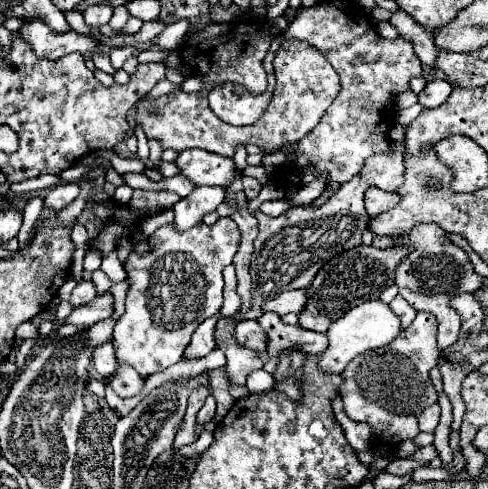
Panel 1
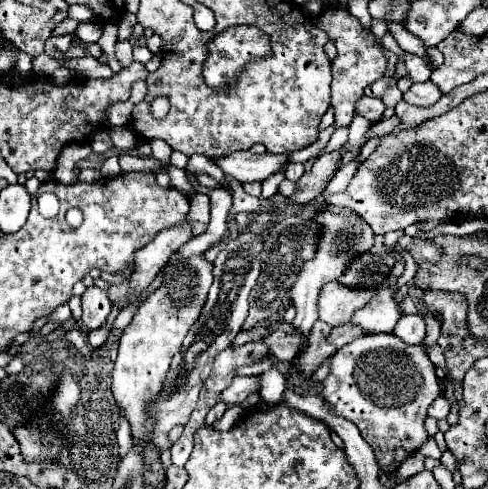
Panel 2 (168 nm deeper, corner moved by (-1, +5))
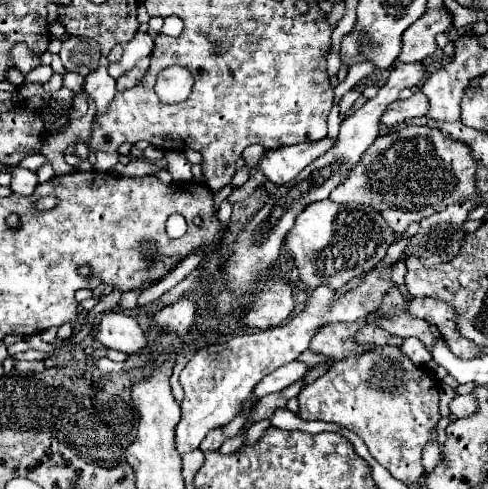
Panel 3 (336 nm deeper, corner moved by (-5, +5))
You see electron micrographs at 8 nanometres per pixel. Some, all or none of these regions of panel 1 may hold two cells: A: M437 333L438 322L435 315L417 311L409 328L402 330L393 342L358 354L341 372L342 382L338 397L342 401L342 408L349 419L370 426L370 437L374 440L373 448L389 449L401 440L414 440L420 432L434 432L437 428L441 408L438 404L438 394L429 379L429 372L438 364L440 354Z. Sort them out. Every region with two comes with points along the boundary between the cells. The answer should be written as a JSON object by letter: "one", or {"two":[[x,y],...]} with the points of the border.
{"A":{"two":[[437,403],[429,405],[418,416],[417,425],[421,431]]}}

